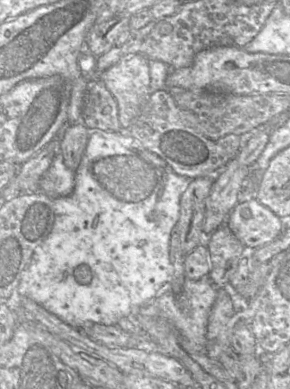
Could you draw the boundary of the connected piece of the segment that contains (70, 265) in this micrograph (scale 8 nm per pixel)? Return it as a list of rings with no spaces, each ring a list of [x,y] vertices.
[[[89,130],[89,139],[78,168],[75,171],[75,187],[69,196],[53,199],[54,223],[52,230],[44,241],[35,248],[32,258],[24,271],[17,288],[19,297],[27,297],[43,306],[74,328],[83,330],[90,324],[118,325],[123,317],[131,317],[144,304],[153,300],[172,281],[174,267],[170,261],[170,240],[173,228],[178,222],[180,213],[180,198],[191,179],[174,172],[162,158],[147,150],[139,140],[128,133]]]

